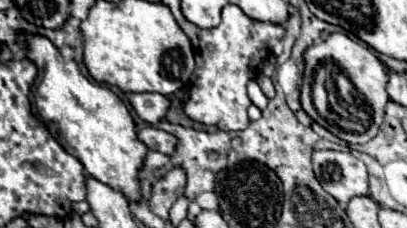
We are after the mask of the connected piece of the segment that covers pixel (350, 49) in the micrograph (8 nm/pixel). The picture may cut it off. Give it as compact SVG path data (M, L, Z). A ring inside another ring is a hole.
M334 32L330 34L326 40L322 40L320 44L314 44L310 48L304 50L305 69L302 76L302 86L300 86L300 104L304 108L304 112L318 124L322 124L326 130L330 130L334 136L346 140L348 144L366 144L368 140L372 140L376 134L378 134L378 128L382 124L382 118L384 118L384 106L388 102L388 94L386 94L386 80L388 80L388 73L386 67L362 42L356 42L352 38L348 38L346 34L342 32ZM324 58L332 58L334 62L340 62L340 68L344 70L344 74L350 78L350 82L354 84L354 88L362 94L368 110L370 110L370 126L362 132L356 132L356 130L344 130L340 128L338 124L334 122L328 122L326 118L322 118L316 110L312 110L312 82L314 82L314 69L320 64L320 60Z

